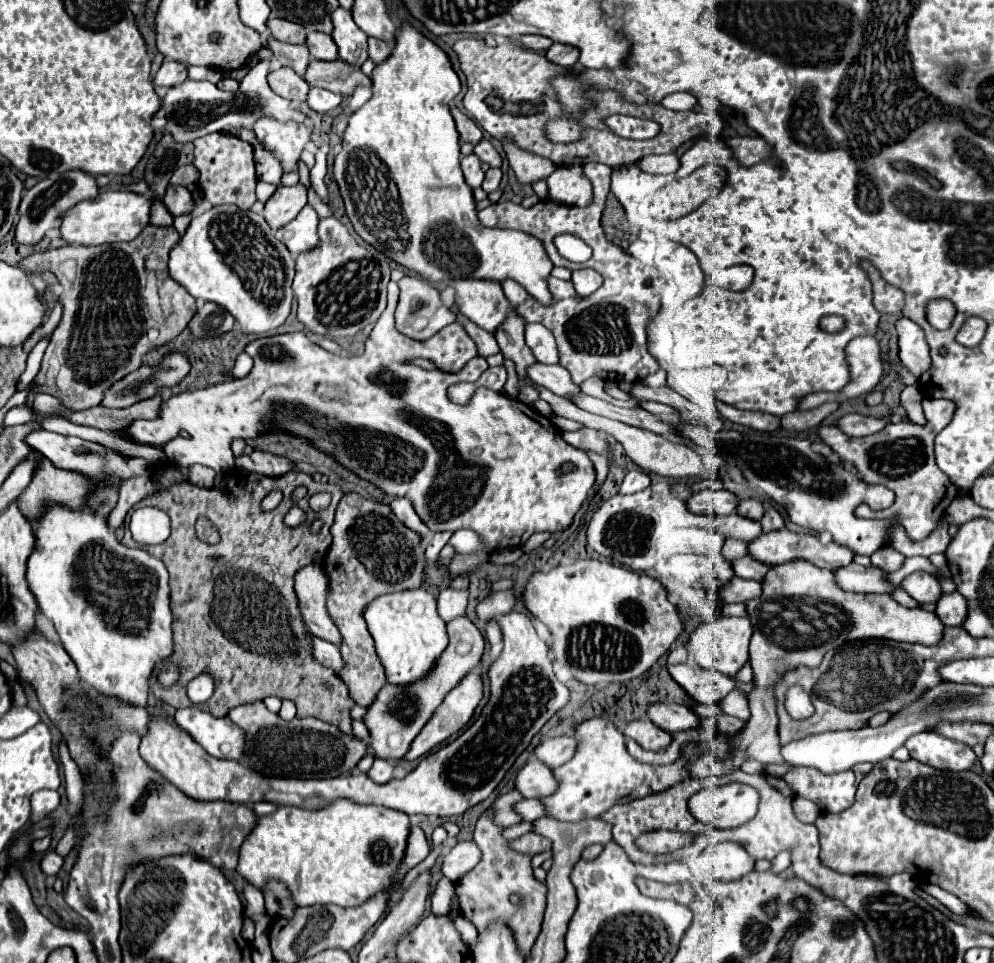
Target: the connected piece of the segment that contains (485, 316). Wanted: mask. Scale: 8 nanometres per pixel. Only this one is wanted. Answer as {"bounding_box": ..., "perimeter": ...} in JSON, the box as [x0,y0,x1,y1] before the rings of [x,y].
{"bounding_box":[451,280,513,334],"perimeter":[[[455,280],[451,284],[457,292],[457,310],[491,334],[495,334],[513,312],[499,284],[487,280]]]}

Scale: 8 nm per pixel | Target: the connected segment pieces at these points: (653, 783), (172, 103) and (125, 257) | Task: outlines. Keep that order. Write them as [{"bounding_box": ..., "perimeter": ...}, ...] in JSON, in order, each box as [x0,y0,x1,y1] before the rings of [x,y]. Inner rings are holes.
[{"bounding_box":[539,718,711,822],"perimeter":[[[591,718],[575,726],[575,756],[553,770],[553,776],[559,782],[555,794],[539,798],[547,810],[549,818],[559,822],[581,822],[587,818],[597,818],[611,804],[625,804],[625,800],[637,800],[651,794],[661,794],[677,784],[691,780],[689,764],[705,756],[711,746],[707,742],[687,742],[681,750],[681,758],[667,766],[651,766],[637,762],[625,748],[625,736],[615,728],[615,724],[603,718]]]},{"bounding_box":[157,62,313,142],"perimeter":[[[257,62],[247,72],[247,76],[241,80],[241,86],[235,94],[227,94],[211,82],[185,80],[183,84],[169,88],[157,116],[167,116],[167,130],[173,134],[173,138],[177,142],[193,142],[195,138],[207,136],[211,132],[219,132],[221,128],[237,128],[237,130],[249,128],[249,130],[253,130],[253,124],[261,116],[269,116],[279,122],[297,122],[297,124],[305,124],[307,128],[313,128],[309,116],[295,110],[289,100],[277,96],[269,88],[267,74],[269,74],[269,62]]]},{"bounding_box":[19,200,197,436],"perimeter":[[[159,200],[153,204],[151,224],[139,234],[139,238],[131,242],[63,246],[41,254],[31,254],[19,262],[27,272],[53,272],[59,278],[59,284],[65,288],[63,318],[45,350],[41,370],[35,376],[39,388],[35,388],[27,400],[27,406],[33,406],[37,414],[63,416],[73,424],[93,426],[117,436],[121,436],[121,432],[125,432],[133,420],[157,416],[161,404],[159,394],[127,408],[97,406],[103,402],[105,392],[115,382],[123,380],[127,374],[139,370],[145,364],[145,356],[153,348],[173,342],[189,326],[197,312],[195,298],[185,288],[175,284],[167,272],[169,250],[177,246],[179,234],[175,228],[157,226],[173,226],[173,216]],[[149,274],[155,274],[157,280],[165,324],[157,322],[143,302],[143,290],[147,286]]]}]

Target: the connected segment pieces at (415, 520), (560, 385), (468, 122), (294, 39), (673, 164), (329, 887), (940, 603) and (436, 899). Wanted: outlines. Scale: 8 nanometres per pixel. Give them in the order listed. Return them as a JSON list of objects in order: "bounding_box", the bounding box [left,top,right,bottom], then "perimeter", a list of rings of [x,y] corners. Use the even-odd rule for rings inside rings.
[{"bounding_box":[391,498,429,542],"perimeter":[[[395,498],[393,502],[391,502],[391,510],[395,512],[395,516],[407,526],[407,528],[411,528],[413,532],[419,532],[419,536],[423,538],[423,542],[425,542],[425,538],[429,536],[429,528],[419,520],[419,516],[415,514],[415,510],[413,510],[413,506],[411,506],[411,502],[407,500],[407,498]]]},{"bounding_box":[529,364,581,398],"perimeter":[[[535,364],[529,368],[529,378],[551,390],[553,394],[561,398],[573,398],[581,392],[581,388],[571,380],[571,374],[563,366],[547,366],[547,364]]]},{"bounding_box":[453,108,483,146],"perimeter":[[[453,108],[453,120],[457,124],[457,132],[461,136],[461,142],[471,142],[475,146],[475,144],[479,144],[483,140],[481,128],[469,116],[459,112],[457,108]]]},{"bounding_box":[267,18,305,44],"perimeter":[[[275,18],[275,20],[267,20],[267,28],[281,42],[289,42],[289,44],[305,42],[305,28],[301,24],[295,24],[295,22],[289,22],[283,18]]]},{"bounding_box":[639,154,681,174],"perimeter":[[[661,154],[661,156],[647,156],[639,162],[639,168],[649,174],[671,174],[681,168],[677,154]]]},{"bounding_box":[237,800,409,906],"perimeter":[[[335,800],[319,810],[305,810],[297,806],[279,806],[273,814],[261,816],[255,828],[247,834],[239,848],[237,872],[257,890],[267,890],[267,880],[279,880],[287,886],[295,906],[313,904],[337,904],[337,906],[359,906],[367,898],[383,890],[393,872],[397,870],[405,842],[407,842],[409,816],[383,806],[357,804],[353,800]]]},{"bounding_box":[935,592,967,626],"perimeter":[[[959,592],[941,594],[941,598],[935,604],[935,614],[945,626],[961,626],[967,614],[967,600],[959,596]]]},{"bounding_box":[431,877,455,916],"perimeter":[[[442,877],[436,884],[431,896],[432,912],[439,916],[448,914],[451,908],[451,900],[455,891],[455,885],[446,877]]]}]

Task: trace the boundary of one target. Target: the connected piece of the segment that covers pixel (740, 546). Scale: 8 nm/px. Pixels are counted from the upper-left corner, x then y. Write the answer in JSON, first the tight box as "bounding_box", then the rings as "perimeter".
{"bounding_box":[721,538,747,560],"perimeter":[[[727,538],[725,544],[723,544],[721,554],[723,554],[725,560],[735,560],[739,556],[745,556],[747,554],[747,542],[735,540],[735,538]]]}

